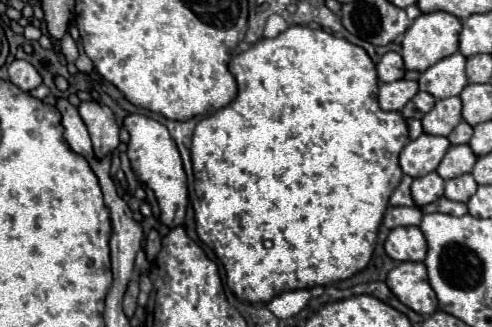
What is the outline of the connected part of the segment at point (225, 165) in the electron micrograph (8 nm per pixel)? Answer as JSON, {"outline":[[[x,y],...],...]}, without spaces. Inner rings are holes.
{"outline":[[[289,26],[279,36],[261,38],[249,50],[237,54],[231,60],[229,70],[239,82],[237,98],[229,106],[199,120],[195,126],[193,144],[191,144],[191,160],[195,176],[194,190],[197,194],[192,201],[192,206],[195,222],[197,222],[197,234],[223,262],[229,288],[243,302],[269,302],[281,292],[327,286],[357,274],[369,264],[373,256],[377,230],[389,206],[389,196],[397,188],[403,176],[399,168],[399,152],[409,142],[407,122],[401,116],[401,112],[383,112],[377,104],[379,80],[377,80],[377,70],[373,60],[361,46],[355,46],[343,38],[335,38],[333,34],[327,34],[321,28]],[[265,240],[269,240],[273,246],[265,248]]]}

